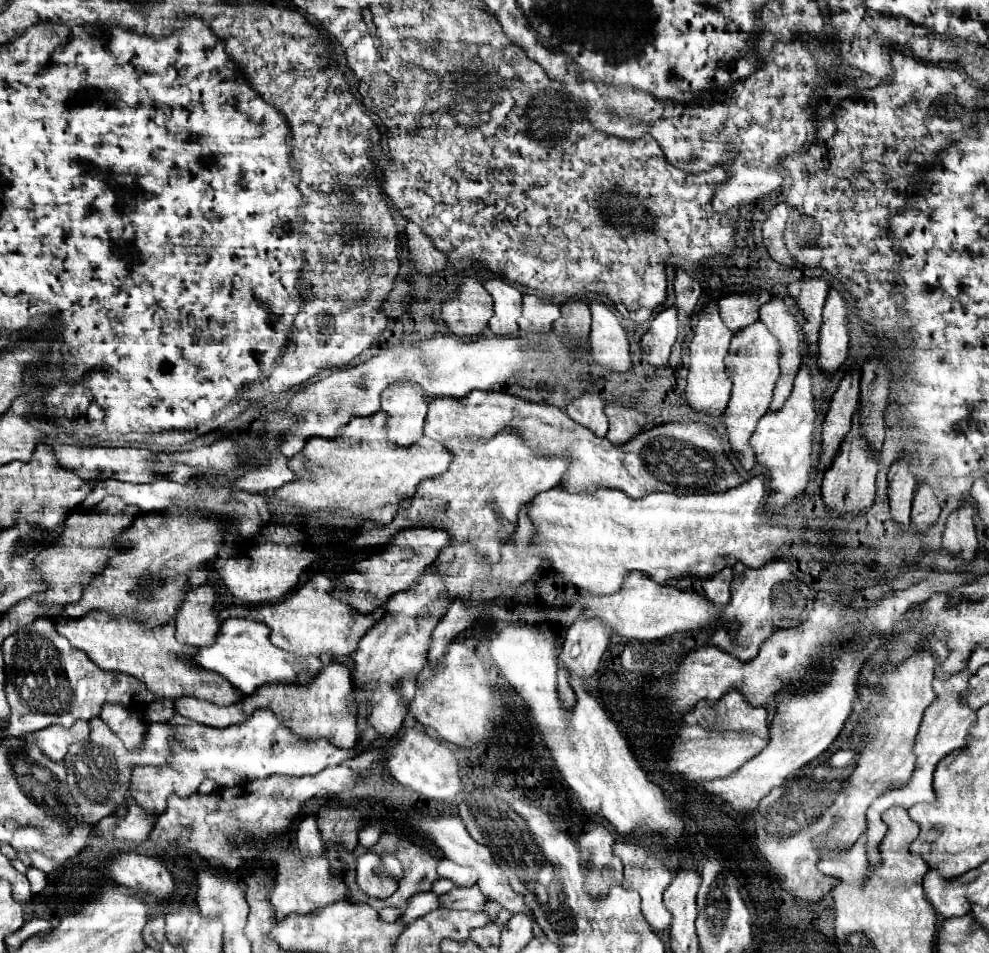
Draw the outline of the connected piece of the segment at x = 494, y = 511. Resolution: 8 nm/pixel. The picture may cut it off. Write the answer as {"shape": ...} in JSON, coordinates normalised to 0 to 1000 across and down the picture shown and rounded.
{"shape":[[[518,447],[508,449],[493,462],[465,462],[457,472],[459,485],[453,495],[423,510],[415,529],[415,544],[451,554],[459,569],[477,569],[492,591],[504,591],[507,572],[502,562],[506,546],[522,552],[524,537],[532,527],[568,506],[576,481],[540,476],[532,460]]]}

